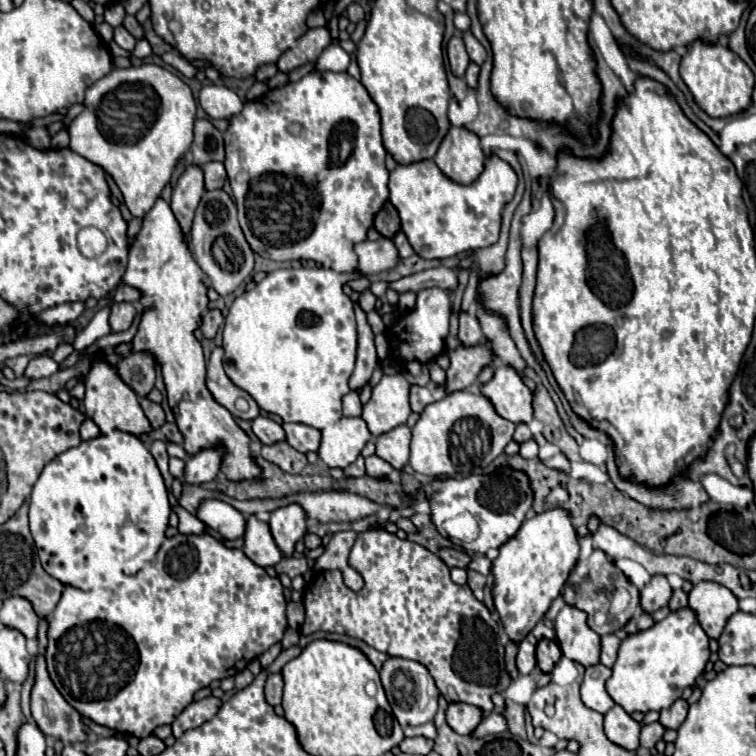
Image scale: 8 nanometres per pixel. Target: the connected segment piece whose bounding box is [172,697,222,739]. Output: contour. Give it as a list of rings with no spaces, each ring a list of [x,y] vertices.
[[[206,697],[206,699],[200,699],[196,703],[190,703],[172,723],[174,737],[178,739],[184,731],[200,727],[202,723],[212,719],[216,715],[216,711],[220,709],[220,705],[222,705],[222,701],[216,697]]]

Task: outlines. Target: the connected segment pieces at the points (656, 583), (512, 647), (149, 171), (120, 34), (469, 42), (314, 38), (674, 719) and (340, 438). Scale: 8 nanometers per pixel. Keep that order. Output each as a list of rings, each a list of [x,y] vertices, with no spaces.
[[[654,575],[650,583],[640,591],[640,603],[646,613],[654,613],[664,607],[672,597],[672,587],[668,585],[664,575]]]
[[[508,641],[506,643],[506,667],[508,667],[512,677],[518,677],[518,669],[516,669],[516,663],[514,663],[516,661],[516,651],[518,651],[518,645]]]
[[[146,63],[140,67],[112,69],[104,79],[96,81],[84,99],[84,111],[70,123],[70,149],[90,163],[102,167],[118,185],[132,217],[144,217],[170,181],[174,165],[192,143],[192,127],[196,117],[196,101],[190,87],[164,67]]]
[[[116,27],[114,29],[114,41],[122,47],[122,49],[126,49],[126,51],[132,51],[134,49],[134,45],[136,45],[136,39],[126,31],[126,27]]]
[[[470,31],[464,33],[464,43],[466,43],[466,51],[468,51],[470,61],[476,65],[482,65],[486,61],[486,49],[474,39],[474,35]]]
[[[316,27],[316,29],[308,29],[294,47],[290,47],[288,51],[284,51],[284,55],[280,55],[278,59],[278,69],[284,73],[290,73],[292,69],[316,61],[320,57],[320,53],[332,43],[330,33],[326,27]]]
[[[676,699],[676,703],[672,703],[672,707],[660,711],[660,723],[666,729],[678,729],[682,725],[682,721],[688,715],[688,703],[684,699]]]
[[[342,417],[322,429],[322,443],[318,455],[326,467],[344,469],[358,459],[360,451],[370,439],[372,433],[368,431],[364,419]]]

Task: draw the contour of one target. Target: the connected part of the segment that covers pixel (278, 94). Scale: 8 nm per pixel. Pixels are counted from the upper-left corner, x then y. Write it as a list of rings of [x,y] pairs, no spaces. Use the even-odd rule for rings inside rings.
[[[312,71],[308,75],[304,75],[300,81],[296,83],[286,83],[284,87],[276,87],[270,89],[266,95],[262,95],[256,101],[244,101],[244,109],[234,115],[228,123],[228,129],[224,131],[224,145],[226,145],[226,159],[224,159],[224,167],[228,171],[228,181],[234,193],[234,201],[238,207],[238,221],[240,227],[246,235],[246,241],[250,243],[252,251],[258,253],[264,259],[272,259],[272,261],[296,261],[296,259],[312,259],[318,265],[322,265],[324,269],[336,271],[336,273],[344,273],[344,271],[354,271],[358,267],[358,255],[354,251],[356,243],[366,241],[366,233],[374,223],[376,211],[380,211],[380,207],[388,201],[388,169],[384,165],[384,157],[386,157],[386,149],[382,145],[382,133],[380,133],[380,113],[376,103],[372,101],[372,97],[368,95],[368,91],[364,89],[364,85],[350,77],[348,73],[332,73],[332,71]],[[290,125],[300,125],[300,133],[294,135],[288,131]]]

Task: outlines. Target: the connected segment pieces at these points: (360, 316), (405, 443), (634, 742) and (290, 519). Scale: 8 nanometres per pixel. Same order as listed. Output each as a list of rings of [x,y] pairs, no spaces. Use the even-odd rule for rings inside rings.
[[[358,303],[354,305],[354,313],[358,321],[358,357],[356,357],[356,369],[350,377],[350,389],[356,391],[362,385],[366,385],[368,379],[372,377],[378,357],[376,357],[376,347],[374,347],[374,333],[366,321],[366,313],[362,311]]]
[[[406,425],[376,437],[376,455],[388,461],[394,469],[404,469],[410,453],[410,429]]]
[[[614,705],[604,715],[604,733],[606,737],[616,743],[618,747],[624,747],[626,751],[638,749],[638,735],[640,735],[640,723],[636,723],[620,705]]]
[[[290,503],[272,511],[270,529],[276,545],[284,555],[292,555],[296,541],[300,541],[306,535],[306,521],[306,511],[298,503]]]

